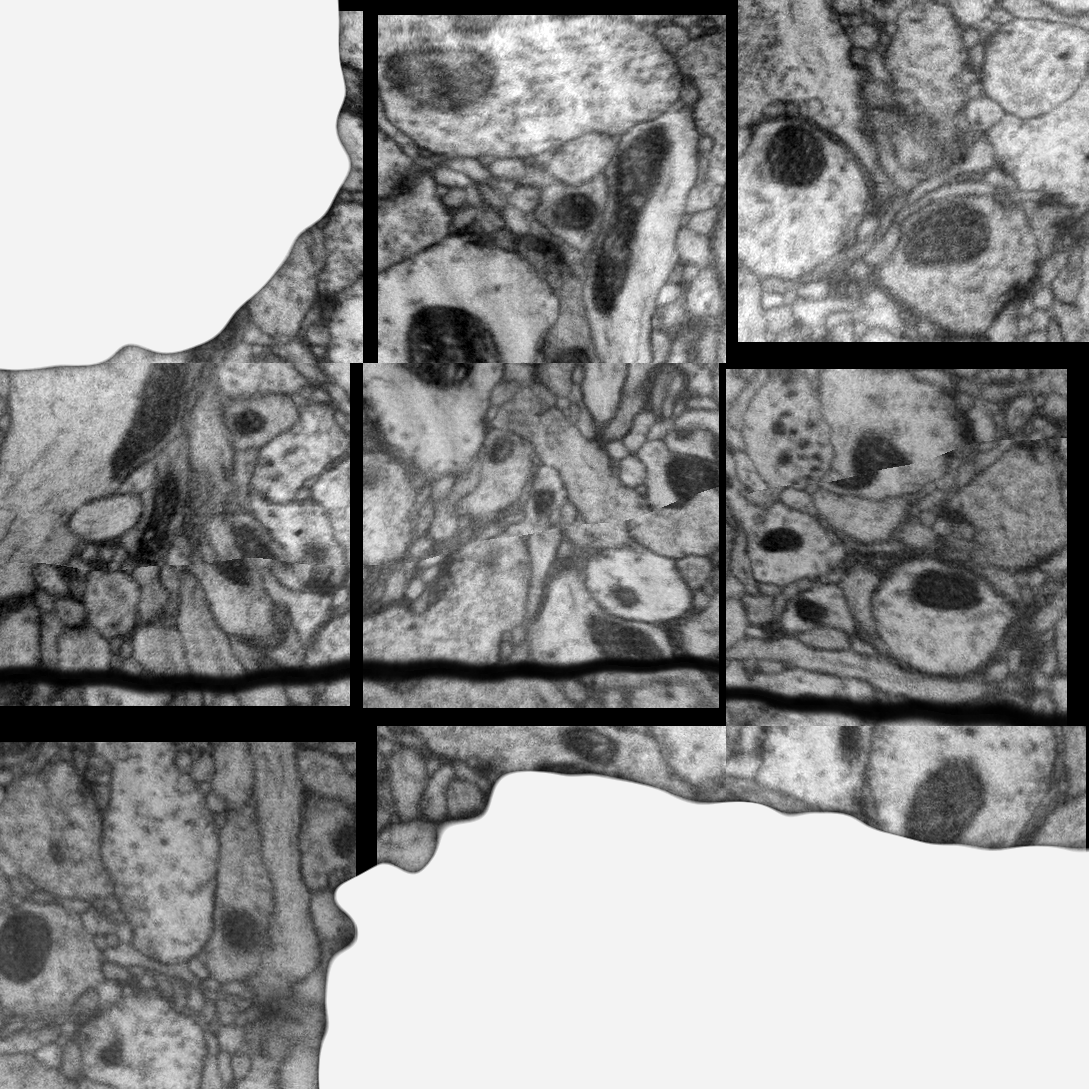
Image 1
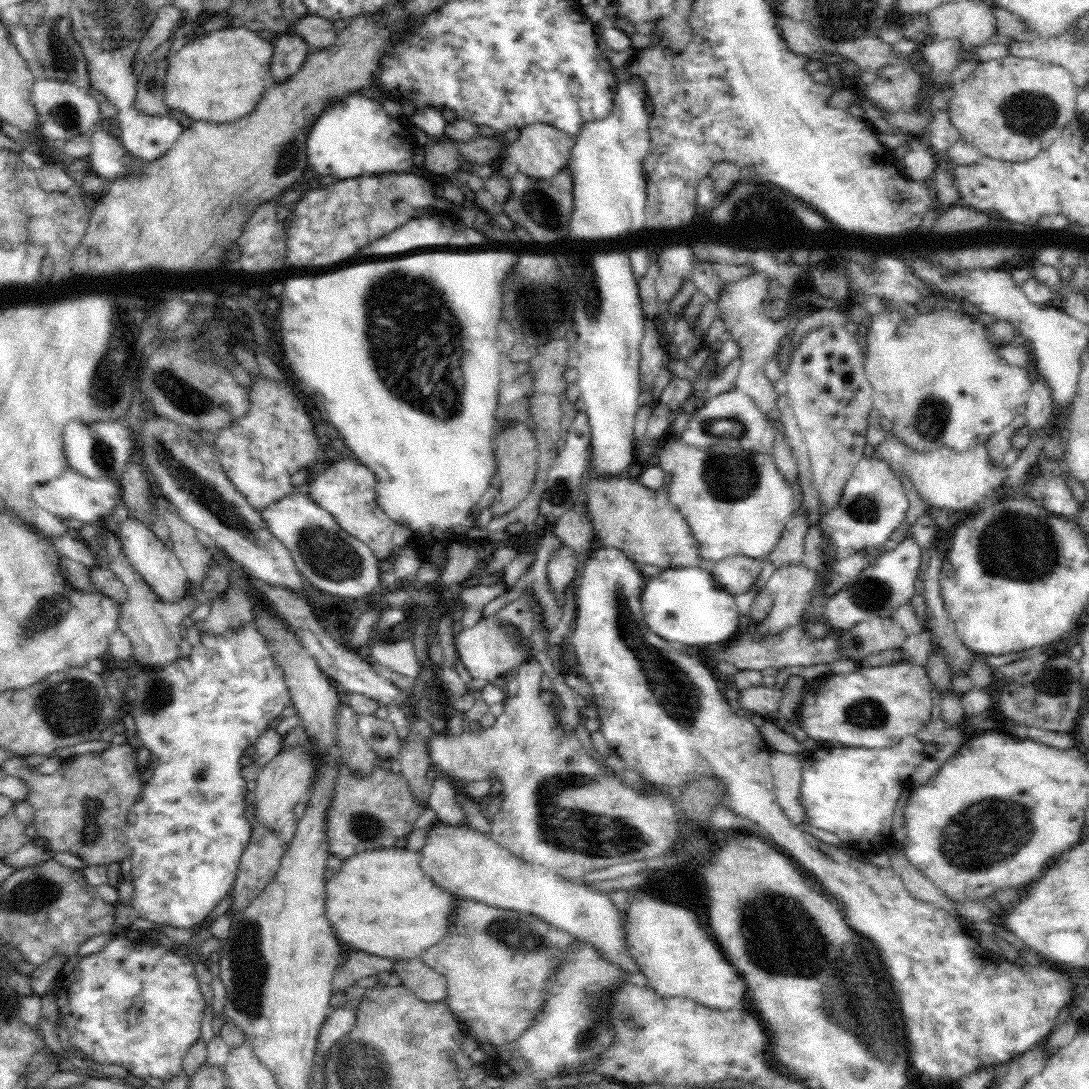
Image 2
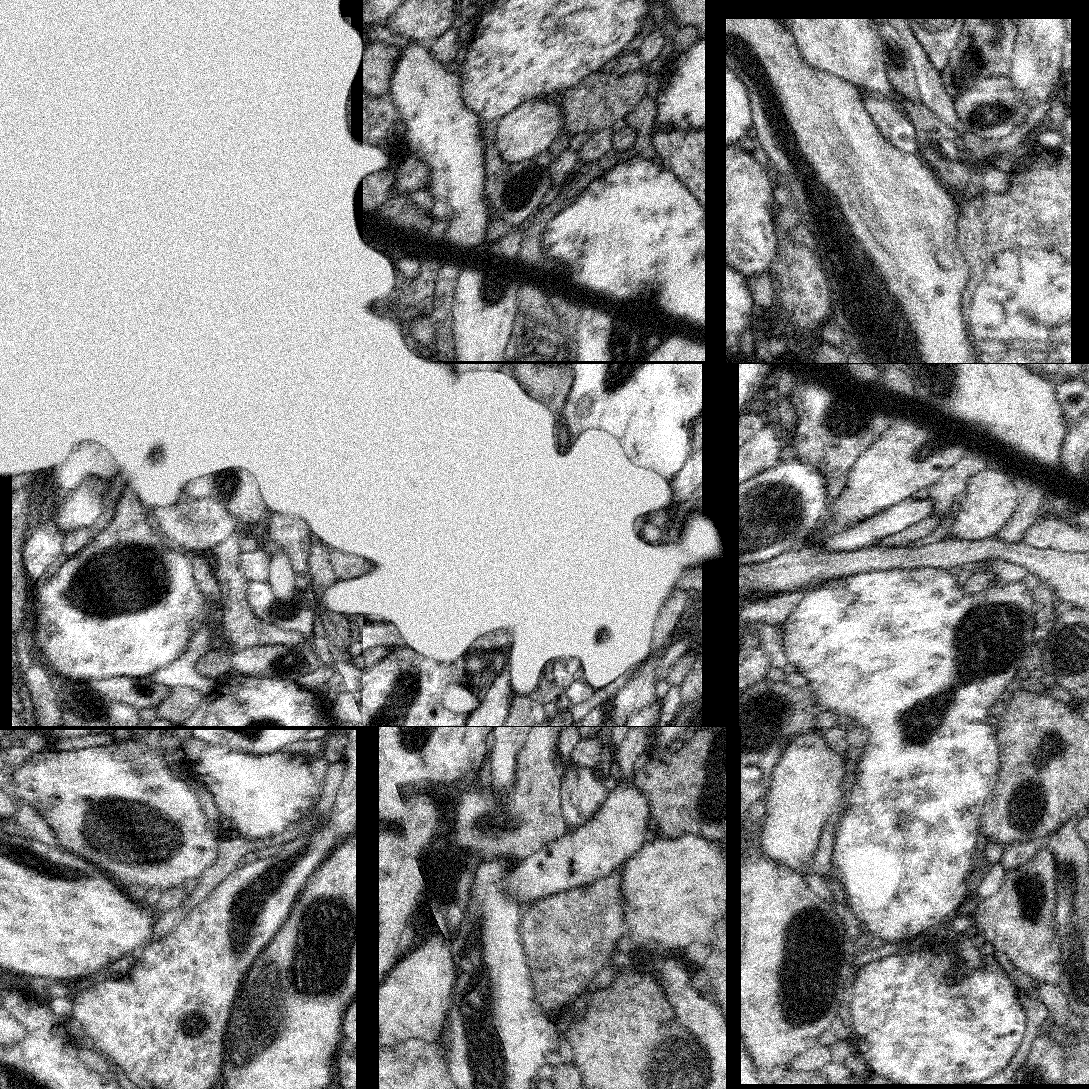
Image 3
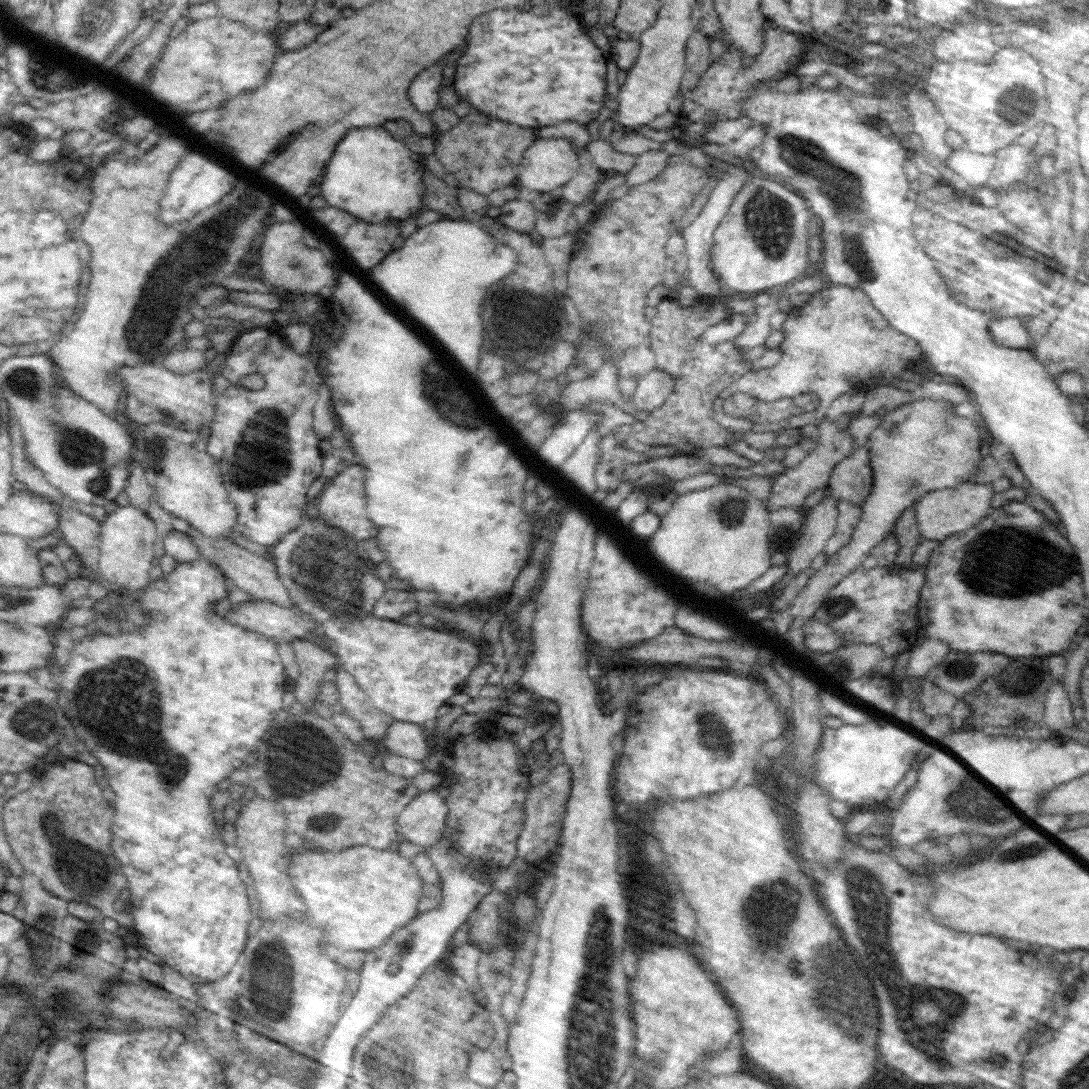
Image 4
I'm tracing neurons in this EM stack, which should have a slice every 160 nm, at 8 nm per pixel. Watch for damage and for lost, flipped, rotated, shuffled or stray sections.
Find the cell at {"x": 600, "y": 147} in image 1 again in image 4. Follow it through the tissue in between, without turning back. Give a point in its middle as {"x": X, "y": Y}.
{"x": 547, "y": 163}

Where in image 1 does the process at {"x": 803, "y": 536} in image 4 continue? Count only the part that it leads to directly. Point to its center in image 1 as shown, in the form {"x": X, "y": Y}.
{"x": 702, "y": 635}

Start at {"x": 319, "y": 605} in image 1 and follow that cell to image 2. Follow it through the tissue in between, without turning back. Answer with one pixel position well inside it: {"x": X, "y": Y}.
{"x": 399, "y": 658}

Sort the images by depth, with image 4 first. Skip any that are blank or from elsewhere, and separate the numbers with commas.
4, 3, 2, 1

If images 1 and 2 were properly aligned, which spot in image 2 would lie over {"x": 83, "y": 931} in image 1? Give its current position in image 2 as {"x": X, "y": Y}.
{"x": 95, "y": 879}

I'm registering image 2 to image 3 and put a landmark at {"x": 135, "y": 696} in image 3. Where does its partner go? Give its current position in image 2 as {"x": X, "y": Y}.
{"x": 998, "y": 682}

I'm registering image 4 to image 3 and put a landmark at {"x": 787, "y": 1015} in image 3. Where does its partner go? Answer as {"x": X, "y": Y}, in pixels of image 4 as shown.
{"x": 291, "y": 1025}

